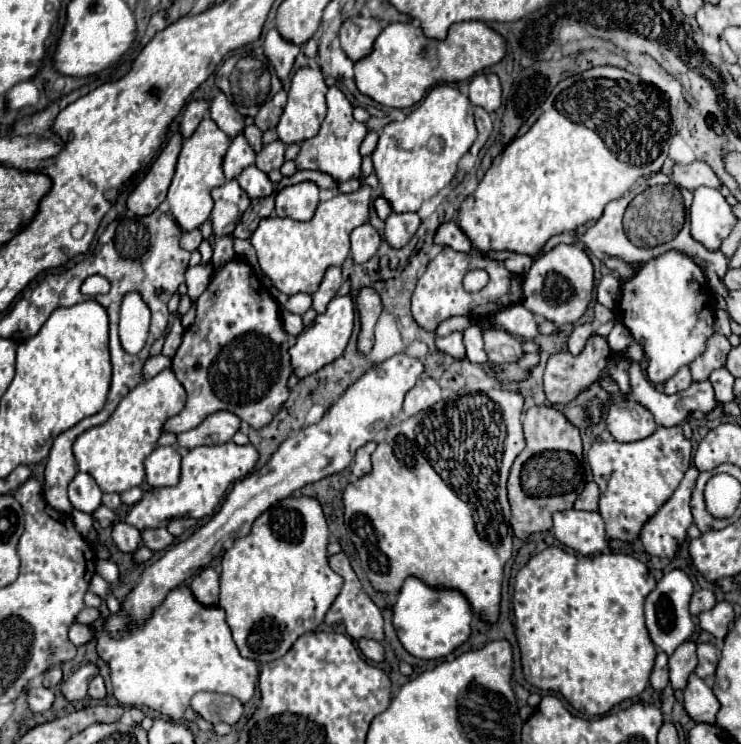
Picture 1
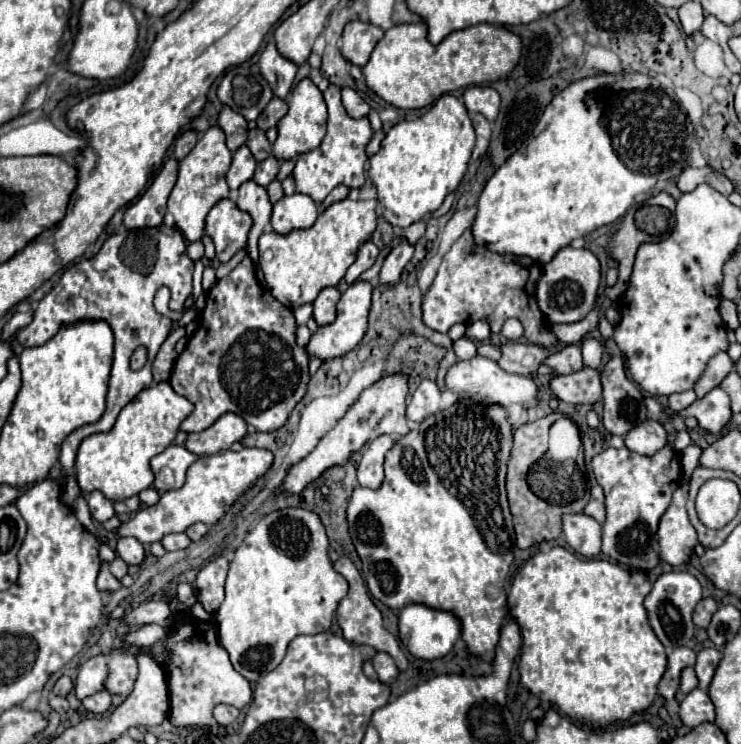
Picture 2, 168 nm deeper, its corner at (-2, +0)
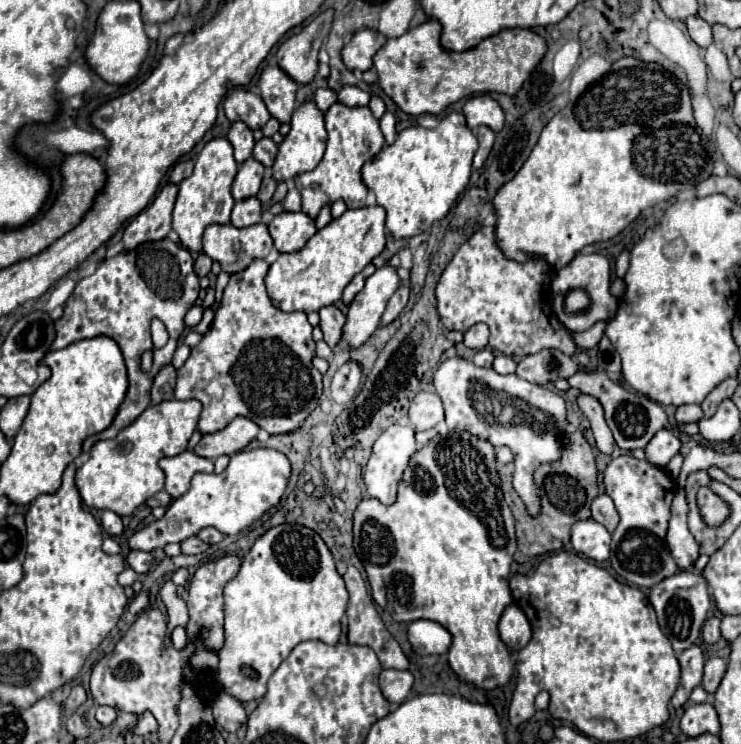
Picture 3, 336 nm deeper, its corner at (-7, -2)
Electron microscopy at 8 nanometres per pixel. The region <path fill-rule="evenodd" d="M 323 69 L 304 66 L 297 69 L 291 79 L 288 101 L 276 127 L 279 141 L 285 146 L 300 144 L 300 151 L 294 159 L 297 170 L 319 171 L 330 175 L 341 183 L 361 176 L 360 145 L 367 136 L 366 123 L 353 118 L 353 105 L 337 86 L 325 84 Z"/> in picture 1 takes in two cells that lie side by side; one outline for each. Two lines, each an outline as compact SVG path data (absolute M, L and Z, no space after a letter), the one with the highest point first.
M304 66L297 69L291 79L291 86L288 91L288 101L276 127L276 134L279 141L285 146L292 143L302 144L307 139L316 137L321 124L326 117L326 95L328 86L325 84L326 73L321 73L323 69L313 69Z
M337 86L328 88L326 95L326 117L318 130L316 137L307 139L300 144L300 151L294 159L297 170L319 171L330 175L335 181L341 183L361 176L360 145L367 136L366 123L353 118L353 105L347 100L346 95Z

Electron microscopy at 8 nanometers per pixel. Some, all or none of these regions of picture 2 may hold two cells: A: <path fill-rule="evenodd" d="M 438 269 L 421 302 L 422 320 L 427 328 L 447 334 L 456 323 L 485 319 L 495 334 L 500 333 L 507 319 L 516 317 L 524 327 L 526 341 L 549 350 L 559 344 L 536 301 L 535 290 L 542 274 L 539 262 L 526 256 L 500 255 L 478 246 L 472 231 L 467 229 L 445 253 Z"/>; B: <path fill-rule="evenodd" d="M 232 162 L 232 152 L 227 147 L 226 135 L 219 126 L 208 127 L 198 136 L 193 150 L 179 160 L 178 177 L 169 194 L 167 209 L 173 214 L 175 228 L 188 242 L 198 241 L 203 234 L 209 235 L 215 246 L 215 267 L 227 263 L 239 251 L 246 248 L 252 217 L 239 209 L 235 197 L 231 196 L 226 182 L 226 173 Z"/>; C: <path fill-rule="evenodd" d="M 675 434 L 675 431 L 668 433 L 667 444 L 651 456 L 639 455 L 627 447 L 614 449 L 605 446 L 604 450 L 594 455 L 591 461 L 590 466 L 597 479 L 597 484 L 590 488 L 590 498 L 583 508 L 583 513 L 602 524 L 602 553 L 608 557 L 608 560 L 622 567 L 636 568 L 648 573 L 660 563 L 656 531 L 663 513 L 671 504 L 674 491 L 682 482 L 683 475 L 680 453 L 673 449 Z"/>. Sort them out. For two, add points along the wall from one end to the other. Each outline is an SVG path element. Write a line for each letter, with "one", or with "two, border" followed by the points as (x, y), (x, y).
A: one
B: two, border (230, 195), (221, 198), (206, 214), (205, 233)
C: two, border (597, 484), (601, 487), (605, 508), (605, 517), (602, 523)

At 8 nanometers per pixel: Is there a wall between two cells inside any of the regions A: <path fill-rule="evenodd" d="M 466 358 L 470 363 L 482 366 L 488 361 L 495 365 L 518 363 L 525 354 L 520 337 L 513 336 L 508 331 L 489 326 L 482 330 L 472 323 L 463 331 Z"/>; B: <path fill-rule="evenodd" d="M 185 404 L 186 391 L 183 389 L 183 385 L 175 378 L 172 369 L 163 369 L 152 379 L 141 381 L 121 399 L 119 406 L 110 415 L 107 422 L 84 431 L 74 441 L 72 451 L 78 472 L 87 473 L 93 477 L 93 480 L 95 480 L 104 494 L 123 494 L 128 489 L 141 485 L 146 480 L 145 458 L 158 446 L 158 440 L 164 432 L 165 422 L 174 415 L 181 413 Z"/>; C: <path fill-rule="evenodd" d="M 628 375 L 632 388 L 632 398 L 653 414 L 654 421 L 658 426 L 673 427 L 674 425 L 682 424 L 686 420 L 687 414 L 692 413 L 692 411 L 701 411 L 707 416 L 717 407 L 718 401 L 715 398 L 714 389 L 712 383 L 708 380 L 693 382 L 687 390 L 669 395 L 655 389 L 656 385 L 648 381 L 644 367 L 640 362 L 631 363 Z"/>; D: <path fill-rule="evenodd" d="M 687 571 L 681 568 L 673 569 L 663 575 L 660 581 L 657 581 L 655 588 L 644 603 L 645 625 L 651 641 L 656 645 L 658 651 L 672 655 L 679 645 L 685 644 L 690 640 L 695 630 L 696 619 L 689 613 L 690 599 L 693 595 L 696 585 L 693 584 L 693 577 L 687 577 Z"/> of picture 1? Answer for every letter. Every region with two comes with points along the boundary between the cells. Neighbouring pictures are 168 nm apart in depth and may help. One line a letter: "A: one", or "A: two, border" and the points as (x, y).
A: two, border (482, 330), (483, 347), (488, 360)
B: one
C: one
D: one

